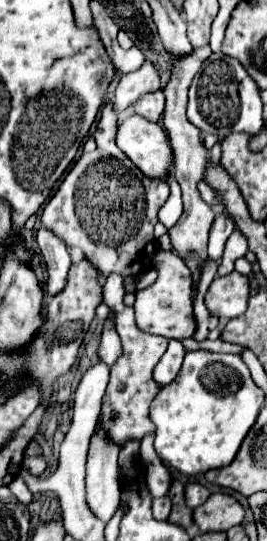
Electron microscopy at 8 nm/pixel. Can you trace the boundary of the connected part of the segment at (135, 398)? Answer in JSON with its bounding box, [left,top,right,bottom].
[100,273,168,447]

